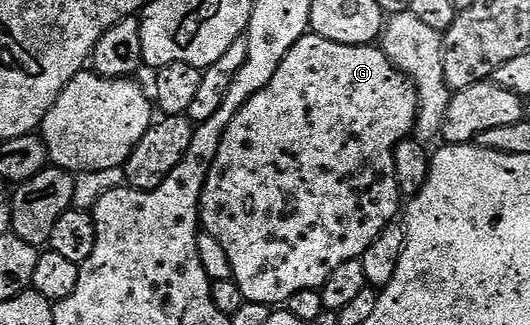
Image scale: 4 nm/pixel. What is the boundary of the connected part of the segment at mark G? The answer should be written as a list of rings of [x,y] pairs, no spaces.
[[[311,31],[305,33],[302,39],[298,39],[294,47],[290,47],[286,59],[282,59],[282,67],[274,71],[274,79],[270,79],[270,83],[266,83],[266,87],[258,91],[258,95],[249,99],[242,107],[242,111],[234,115],[230,127],[226,127],[222,143],[218,147],[218,155],[210,167],[210,175],[202,187],[200,196],[200,224],[203,232],[222,243],[222,251],[226,251],[230,258],[232,280],[238,283],[238,287],[242,287],[245,301],[273,307],[283,306],[290,299],[290,295],[298,295],[298,291],[319,291],[326,283],[326,279],[330,279],[330,274],[337,267],[342,267],[342,263],[359,261],[363,257],[366,247],[370,247],[370,243],[374,243],[380,232],[393,224],[401,212],[402,194],[394,171],[394,151],[398,143],[413,136],[418,115],[419,96],[415,86],[405,73],[392,66],[383,48],[375,44],[334,43]]]

